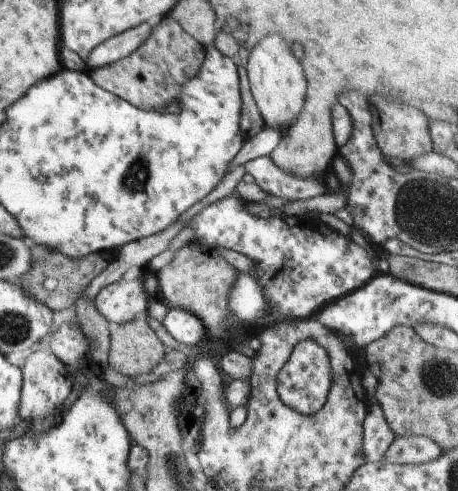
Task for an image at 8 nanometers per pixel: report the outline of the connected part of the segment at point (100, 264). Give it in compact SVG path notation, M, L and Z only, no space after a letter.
M30 244L30 266L26 274L17 279L17 283L26 294L42 302L51 312L60 311L73 305L73 298L78 299L84 288L113 261L115 254L116 251L99 251L84 258L68 258L56 250L48 249L48 246Z

